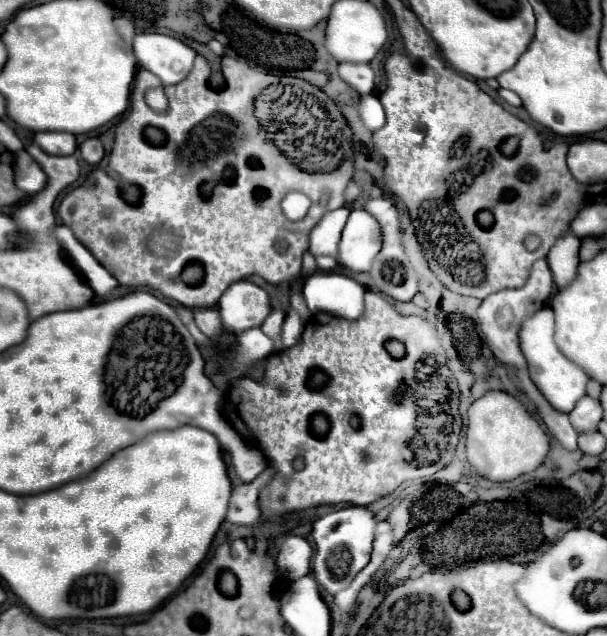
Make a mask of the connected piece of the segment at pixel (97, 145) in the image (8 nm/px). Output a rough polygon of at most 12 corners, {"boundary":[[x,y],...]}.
{"boundary":[[98,138],[82,142],[82,158],[98,164],[104,158],[104,146]]}

